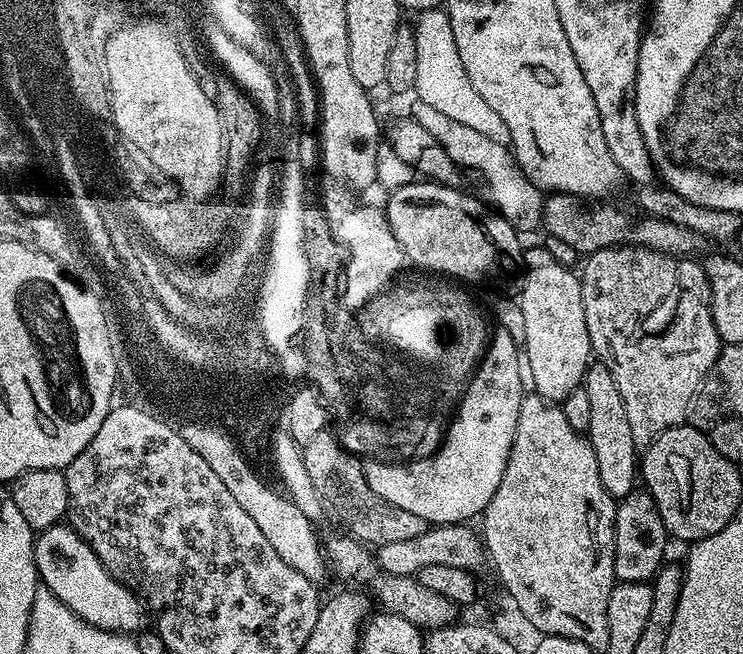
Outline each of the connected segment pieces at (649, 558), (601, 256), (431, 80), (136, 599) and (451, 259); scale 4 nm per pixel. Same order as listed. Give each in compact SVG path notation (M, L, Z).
M633 490L616 505L614 522L614 574L619 582L648 582L665 563L664 547L670 543L662 514L647 490Z
M626 244L619 248L603 248L597 252L587 253L585 260L588 261L585 262L584 269L579 269L578 272L582 290L582 310L586 310L586 330L592 339L592 351L601 361L607 363L610 374L614 374L614 386L618 386L618 394L622 394L622 402L626 402L626 419L630 422L630 434L634 434L634 442L637 449L640 450L647 448L652 439L660 432L685 423L692 407L692 401L696 398L696 392L708 371L714 366L722 347L720 335L714 326L710 307L712 291L704 273L703 263L695 264L692 260L679 260L680 258L676 254L655 252L643 246Z
M443 7L431 8L429 12L419 13L415 17L416 46L418 48L418 78L414 89L419 103L434 106L441 114L454 118L454 122L462 122L478 134L492 139L494 142L510 145L510 130L506 130L506 122L498 118L498 113L490 110L490 105L482 99L482 94L470 86L470 78L466 78L466 69L462 67L462 58L458 58L458 45L454 42L454 30L450 30L450 18Z
M67 523L50 526L35 537L36 575L43 587L49 588L74 614L107 632L135 634L145 627L145 605L139 596L119 584L102 566L94 550Z
M413 182L395 188L387 193L388 204L386 203L386 215L388 218L388 225L394 234L394 238L398 238L400 248L409 261L416 263L415 267L420 270L427 270L429 273L443 274L449 278L455 278L460 282L467 282L466 280L508 280L511 276L519 277L524 268L524 253L525 249L520 248L520 240L522 240L521 233L517 232L516 227L501 216L499 212L493 210L483 199L475 200L472 196L467 196L464 190L460 188L448 188L445 184L438 184L435 182Z

